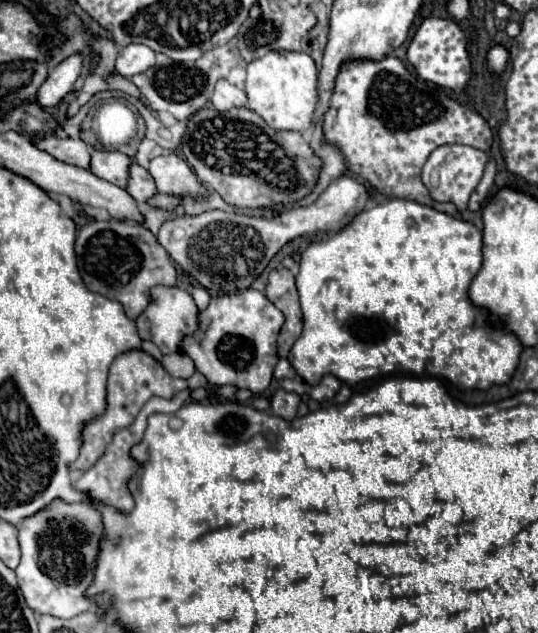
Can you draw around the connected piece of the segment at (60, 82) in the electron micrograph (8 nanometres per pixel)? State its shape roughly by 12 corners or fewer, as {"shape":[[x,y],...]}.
{"shape":[[84,55],[56,65],[36,101],[58,105],[82,71]]}

